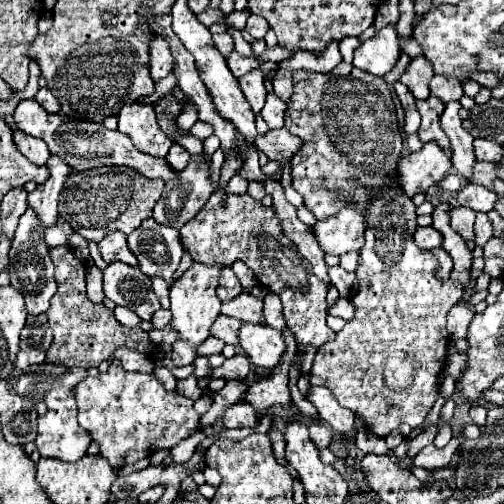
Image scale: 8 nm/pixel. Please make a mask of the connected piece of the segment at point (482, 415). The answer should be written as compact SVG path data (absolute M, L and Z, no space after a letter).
M480 403L472 405L468 415L470 415L470 419L472 419L472 423L474 423L474 425L484 425L484 423L486 423L486 407L484 407L484 405L480 405Z

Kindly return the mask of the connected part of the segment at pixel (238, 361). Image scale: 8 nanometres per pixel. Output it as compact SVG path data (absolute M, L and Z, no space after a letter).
M234 355L226 359L220 367L212 369L212 377L224 381L246 381L248 375L250 375L250 361L246 355Z

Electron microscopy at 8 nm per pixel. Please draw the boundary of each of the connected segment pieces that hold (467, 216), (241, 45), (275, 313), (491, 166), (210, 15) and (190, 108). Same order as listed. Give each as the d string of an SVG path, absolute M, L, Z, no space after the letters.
M452 207L450 211L450 219L452 219L452 227L466 239L466 241L474 241L474 211L468 211L466 207Z
M232 29L232 31L228 31L228 33L230 33L232 39L234 39L234 51L238 51L238 53L242 53L242 55L254 55L252 49L250 49L250 43L242 37L242 33L240 33L238 29Z
M268 293L264 297L264 323L282 331L282 327L286 327L286 321L282 317L282 301L276 293Z
M476 161L474 175L472 175L470 181L492 189L492 183L494 183L494 179L496 179L496 171L498 171L498 165L496 165L496 163L480 163L480 161Z
M208 7L206 11L202 11L202 13L196 15L196 19L198 19L202 25L206 25L206 27L210 27L212 23L216 23L216 21L222 19L222 17L224 17L224 13L222 13L222 11L216 11L216 9L212 9L212 7Z
M186 99L186 107L184 107L184 111L180 113L178 121L180 121L180 127L186 129L186 131L188 131L188 129L198 121L198 113L196 113L196 107L192 105L192 101Z

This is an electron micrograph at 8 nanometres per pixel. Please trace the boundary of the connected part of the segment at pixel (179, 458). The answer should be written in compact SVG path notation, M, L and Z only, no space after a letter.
M194 433L194 435L190 435L188 439L184 439L184 443L178 443L178 445L170 451L170 453L172 453L172 461L174 461L174 463L184 463L184 461L188 461L204 439L206 439L206 433Z

